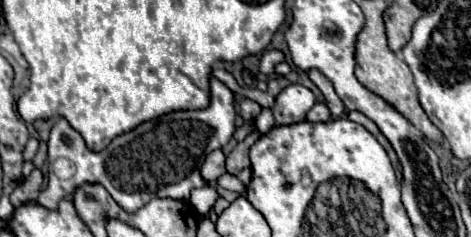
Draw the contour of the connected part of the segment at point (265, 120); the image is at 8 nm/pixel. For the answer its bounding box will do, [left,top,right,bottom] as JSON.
[255,108,275,134]

